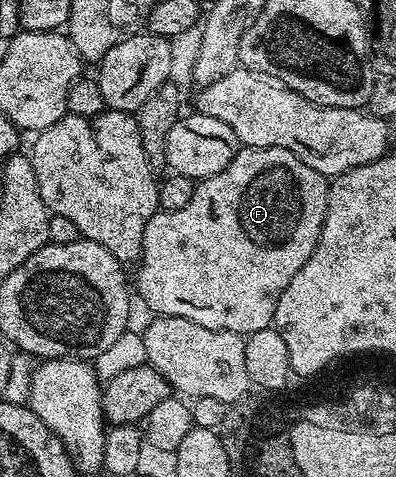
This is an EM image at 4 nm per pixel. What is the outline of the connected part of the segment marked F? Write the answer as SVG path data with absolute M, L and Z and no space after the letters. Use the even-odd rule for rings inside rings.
M244 146L237 149L234 160L230 160L230 164L226 164L226 168L222 168L222 172L195 183L192 199L190 204L186 204L186 208L160 210L146 224L145 235L142 236L141 254L138 265L135 267L135 269L137 268L136 282L134 278L135 293L137 290L141 300L150 309L156 310L152 312L157 315L166 318L194 320L194 324L202 324L202 328L229 330L241 336L249 336L260 329L271 327L276 320L276 305L282 292L290 284L290 280L294 280L298 268L302 268L302 264L306 264L306 260L310 260L310 256L318 244L328 207L329 185L329 179L325 175L314 172L314 168L302 164L302 160L298 160L298 156L294 156L294 152L290 152L286 148Z

